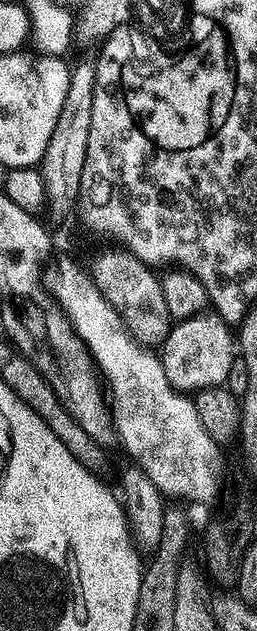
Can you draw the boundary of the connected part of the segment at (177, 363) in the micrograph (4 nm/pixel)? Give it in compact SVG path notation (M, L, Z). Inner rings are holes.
M216 311L197 313L170 328L167 339L159 347L159 356L167 379L178 391L224 386L235 356L235 333Z

